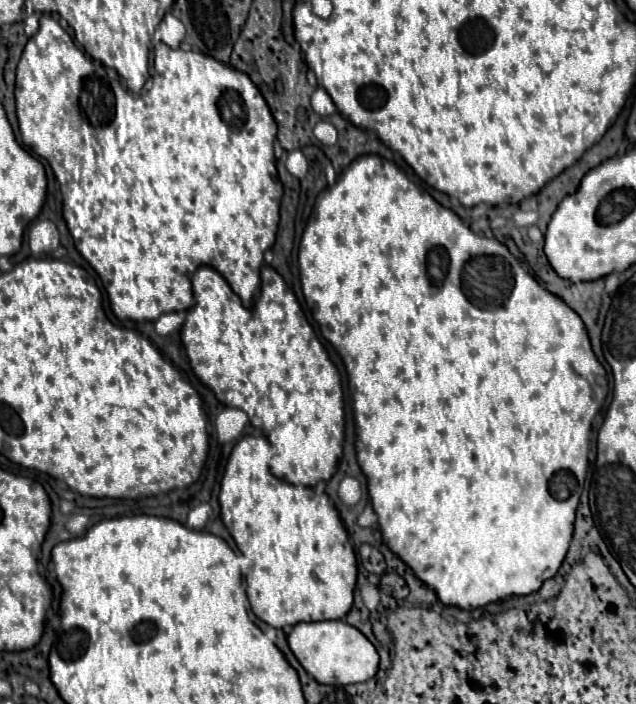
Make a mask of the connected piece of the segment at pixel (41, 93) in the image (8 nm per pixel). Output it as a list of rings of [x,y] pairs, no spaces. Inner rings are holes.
[[[47,13],[41,15],[39,31],[27,41],[21,61],[17,65],[17,87],[14,93],[17,99],[17,119],[19,119],[21,139],[35,155],[49,161],[61,185],[63,217],[73,235],[75,247],[89,261],[89,265],[101,275],[103,285],[109,295],[111,309],[121,321],[123,319],[157,321],[161,313],[189,309],[193,303],[191,275],[201,265],[215,267],[227,279],[231,289],[241,297],[243,305],[253,307],[253,301],[261,287],[259,269],[263,263],[263,253],[275,241],[275,233],[279,225],[279,205],[281,205],[281,195],[283,195],[283,185],[277,179],[275,155],[273,155],[273,143],[277,135],[275,119],[271,117],[267,101],[259,93],[257,85],[247,77],[247,73],[239,73],[231,65],[215,61],[213,57],[207,57],[203,53],[171,49],[163,43],[157,43],[153,51],[155,51],[153,85],[145,95],[133,95],[123,87],[115,69],[107,69],[103,63],[91,59],[87,53],[81,53],[75,47],[69,33],[59,25],[55,17]]]

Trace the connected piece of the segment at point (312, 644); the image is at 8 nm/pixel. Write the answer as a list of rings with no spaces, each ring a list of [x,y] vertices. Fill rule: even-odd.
[[[341,619],[297,623],[287,635],[287,641],[305,671],[325,685],[361,683],[371,679],[379,669],[379,653],[375,645],[359,629]]]

